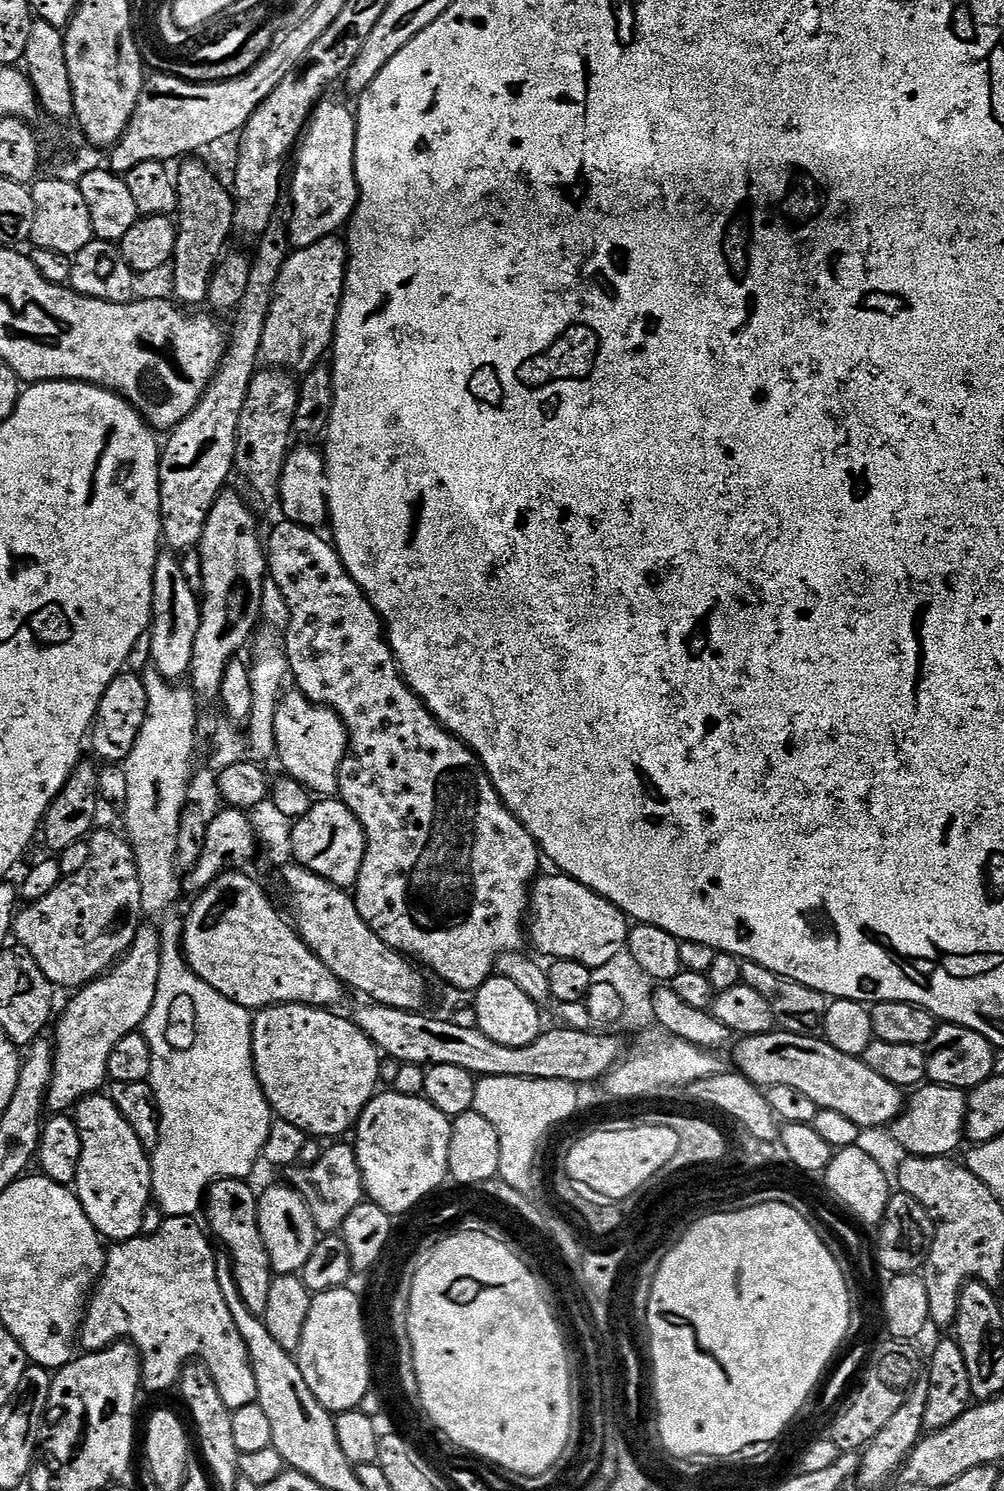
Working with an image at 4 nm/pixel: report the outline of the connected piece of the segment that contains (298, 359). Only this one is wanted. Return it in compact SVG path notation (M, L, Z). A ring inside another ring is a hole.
M336 234L305 248L296 248L289 255L286 266L282 266L282 274L278 274L266 330L262 330L260 354L269 369L305 374L329 355L332 340L336 337L347 269L348 246Z

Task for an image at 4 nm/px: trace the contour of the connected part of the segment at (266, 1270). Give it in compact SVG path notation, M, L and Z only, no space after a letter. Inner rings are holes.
M243 1180L215 1181L206 1193L209 1224L207 1227L217 1241L220 1239L224 1243L223 1251L232 1260L234 1278L238 1282L238 1292L242 1294L242 1302L246 1302L250 1314L263 1318L266 1314L266 1302L270 1302L270 1286L274 1273L270 1266L270 1254L266 1250L266 1242L262 1242L262 1234L258 1230L256 1205L258 1196L255 1191L252 1193L250 1185L251 1183Z

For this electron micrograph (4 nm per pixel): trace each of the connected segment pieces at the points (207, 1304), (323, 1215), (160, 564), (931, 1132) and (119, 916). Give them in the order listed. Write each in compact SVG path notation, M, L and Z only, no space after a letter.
M188 1214L169 1215L152 1236L141 1234L133 1240L113 1243L112 1248L107 1249L104 1272L86 1305L78 1337L79 1347L84 1352L101 1352L117 1342L131 1344L140 1353L143 1387L152 1392L175 1389L184 1367L198 1358L199 1363L210 1370L214 1382L218 1382L222 1402L248 1400L257 1403L258 1382L254 1382L246 1342L242 1342L230 1306L226 1306L226 1298L222 1298L222 1286L218 1286L217 1249L212 1249L209 1233L192 1220L195 1219Z
M332 1142L328 1149L313 1164L305 1168L296 1166L287 1173L286 1180L290 1187L310 1206L310 1214L314 1214L317 1233L336 1234L346 1222L350 1210L354 1206L365 1203L364 1183L358 1166L355 1147L351 1143Z
M161 551L154 566L154 594L152 595L151 667L156 668L167 680L180 682L189 675L194 654L194 638L198 638L201 597L190 586L180 560L171 551Z
M925 1082L907 1097L904 1109L890 1125L890 1131L901 1153L951 1157L960 1140L965 1139L964 1119L967 1113L968 1097L965 1089Z
M97 827L90 836L92 853L86 866L78 874L61 879L50 894L25 903L17 911L15 943L32 955L42 974L57 989L79 990L105 975L127 952L140 929L144 907L136 853L131 843L120 836Z

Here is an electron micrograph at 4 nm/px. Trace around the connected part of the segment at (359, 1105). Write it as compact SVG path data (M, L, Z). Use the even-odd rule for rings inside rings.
M272 1004L268 1008L259 1009L252 1017L252 1061L256 1067L256 1077L262 1086L264 1096L268 1103L272 1105L273 1113L279 1119L290 1122L298 1126L298 1130L308 1133L309 1137L332 1136L328 1138L340 1138L344 1131L351 1129L360 1115L364 1113L364 1108L377 1095L380 1084L380 1062L381 1053L378 1051L372 1039L360 1029L351 1019L344 1016L335 1016L335 1011L326 1008L312 1008L309 1004Z

